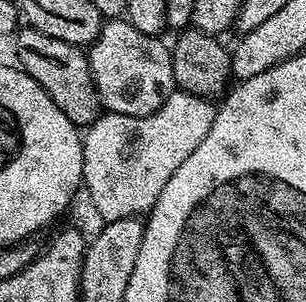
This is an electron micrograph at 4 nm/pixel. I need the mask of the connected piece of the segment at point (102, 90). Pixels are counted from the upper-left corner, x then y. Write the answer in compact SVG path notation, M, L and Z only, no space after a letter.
M111 18L104 23L95 43L90 45L87 61L91 63L91 73L100 105L106 111L126 116L148 116L157 111L171 97L171 93L176 91L171 48L163 45L161 41L159 36L141 34L141 30L137 30L125 18Z

